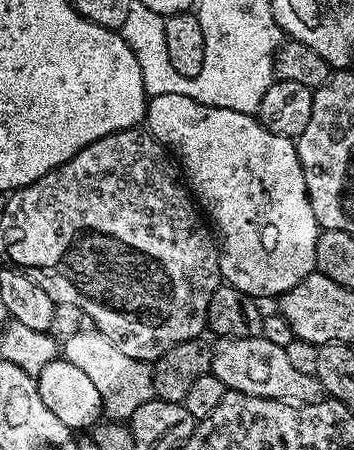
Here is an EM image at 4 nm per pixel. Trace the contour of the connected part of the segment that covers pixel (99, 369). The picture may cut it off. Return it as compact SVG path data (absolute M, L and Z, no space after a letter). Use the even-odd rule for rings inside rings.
M95 330L88 334L65 337L60 352L65 360L72 362L72 366L84 370L84 375L96 386L102 399L103 413L111 421L129 421L133 412L154 396L154 374L151 365L144 360L128 358L128 354L116 350L116 346L108 342L103 332Z

